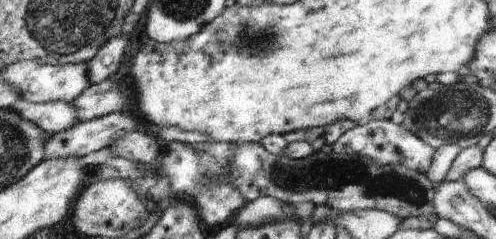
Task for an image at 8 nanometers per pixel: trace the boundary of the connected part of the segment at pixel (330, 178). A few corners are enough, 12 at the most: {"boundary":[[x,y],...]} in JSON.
{"boundary":[[237,143],[248,203],[436,214],[434,185],[405,166],[323,151],[298,160]]}

